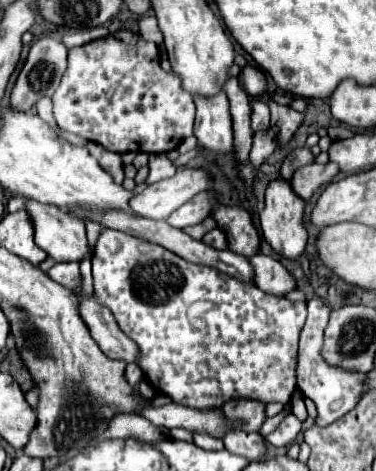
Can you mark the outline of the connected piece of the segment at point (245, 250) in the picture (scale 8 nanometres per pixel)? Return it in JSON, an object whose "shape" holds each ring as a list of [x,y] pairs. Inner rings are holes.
{"shape":[[[216,206],[212,218],[218,222],[218,228],[226,232],[228,248],[232,248],[234,254],[250,258],[260,252],[260,234],[244,208]]]}

